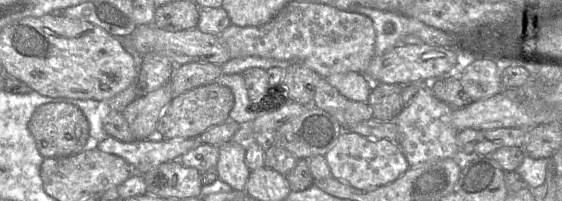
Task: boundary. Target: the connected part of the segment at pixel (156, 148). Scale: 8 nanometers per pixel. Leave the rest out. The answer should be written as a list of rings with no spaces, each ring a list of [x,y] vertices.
[[[106,136],[94,145],[102,152],[123,158],[134,173],[144,175],[164,162],[179,160],[202,143],[199,137],[162,139],[155,136],[145,140],[123,142]]]

